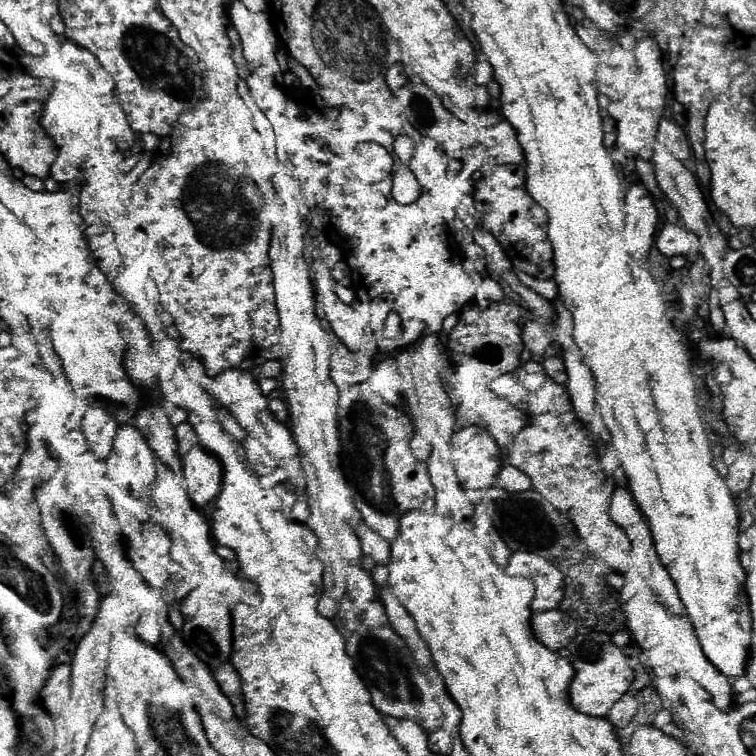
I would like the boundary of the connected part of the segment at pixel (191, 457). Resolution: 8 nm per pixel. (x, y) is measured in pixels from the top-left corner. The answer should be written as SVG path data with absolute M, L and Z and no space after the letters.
M195 446L181 458L181 476L187 494L197 506L207 504L219 494L221 488L221 466L213 454L205 448Z

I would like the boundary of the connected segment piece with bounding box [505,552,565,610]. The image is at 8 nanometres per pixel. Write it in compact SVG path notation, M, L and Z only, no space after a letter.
M513 552L507 566L505 566L505 572L511 574L511 576L527 576L533 584L535 584L535 598L533 598L533 604L531 608L533 610L551 610L551 608L557 608L561 598L563 598L563 572L553 566L547 558L535 554L535 552Z

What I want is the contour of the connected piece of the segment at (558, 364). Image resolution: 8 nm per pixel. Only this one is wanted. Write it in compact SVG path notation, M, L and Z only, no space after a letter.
M549 356L543 362L543 368L545 368L547 376L553 378L553 380L557 380L559 384L567 382L567 374L565 374L565 366L563 366L563 358L561 356Z

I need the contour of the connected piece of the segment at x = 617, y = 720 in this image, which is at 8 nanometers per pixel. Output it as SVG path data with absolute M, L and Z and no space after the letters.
M627 692L619 702L613 704L611 712L609 712L609 720L617 726L617 728L623 728L627 726L637 714L637 700L631 692Z

